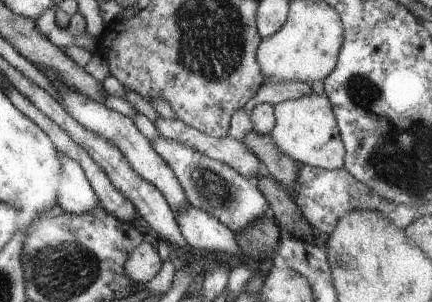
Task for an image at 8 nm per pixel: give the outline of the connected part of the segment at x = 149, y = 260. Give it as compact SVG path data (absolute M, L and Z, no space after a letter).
M144 241L130 253L125 264L125 273L131 278L132 284L147 283L160 272L163 261L156 247L153 241Z

